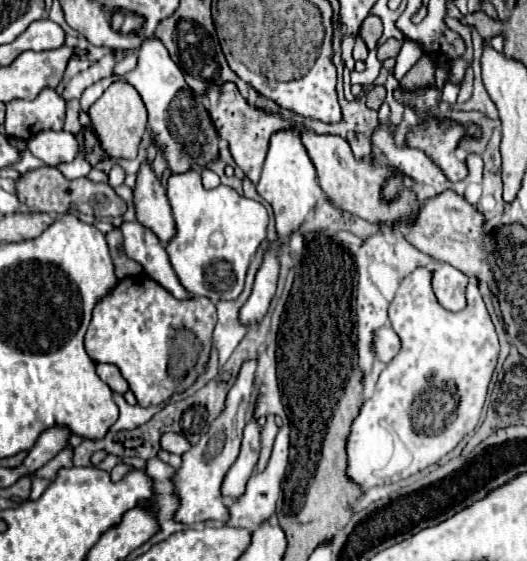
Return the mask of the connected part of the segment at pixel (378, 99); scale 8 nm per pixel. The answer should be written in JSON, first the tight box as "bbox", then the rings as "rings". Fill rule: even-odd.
{"bbox":[367,86,385,110],"rings":[[[373,86],[367,92],[367,106],[371,110],[379,110],[379,106],[383,104],[383,100],[385,100],[385,86]]]}

